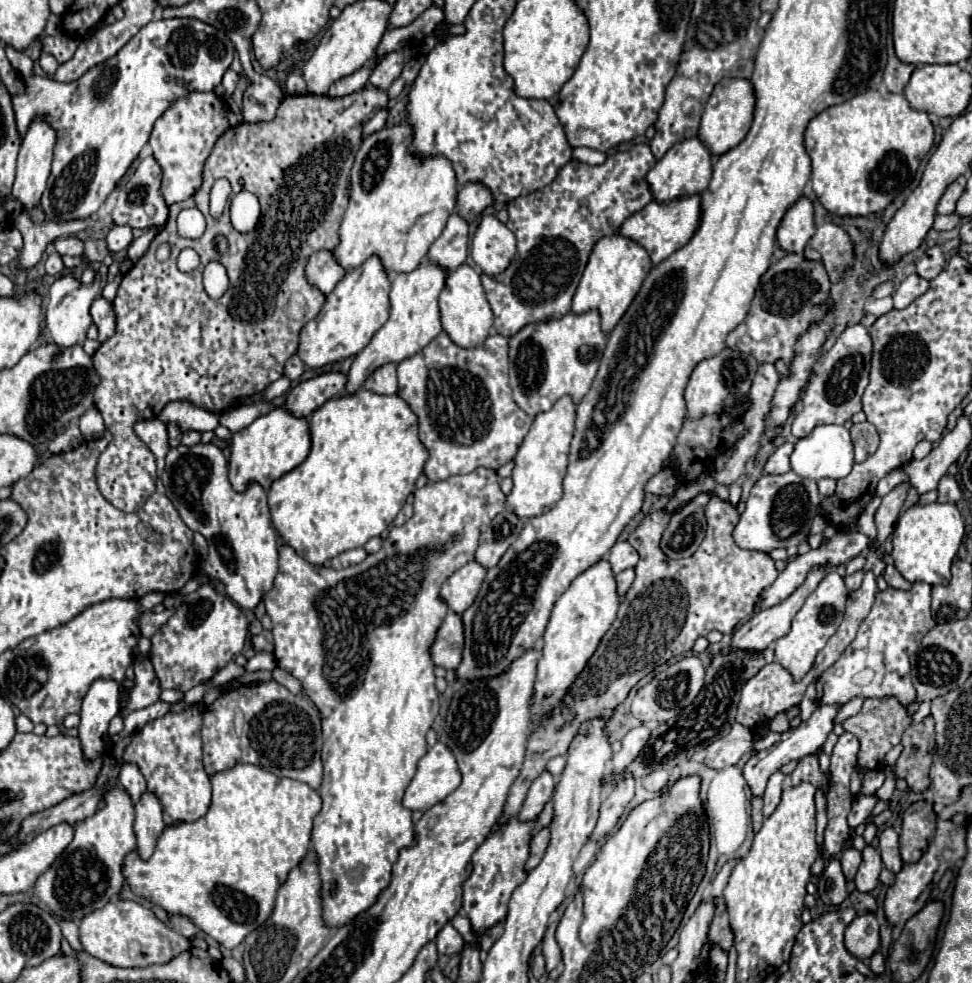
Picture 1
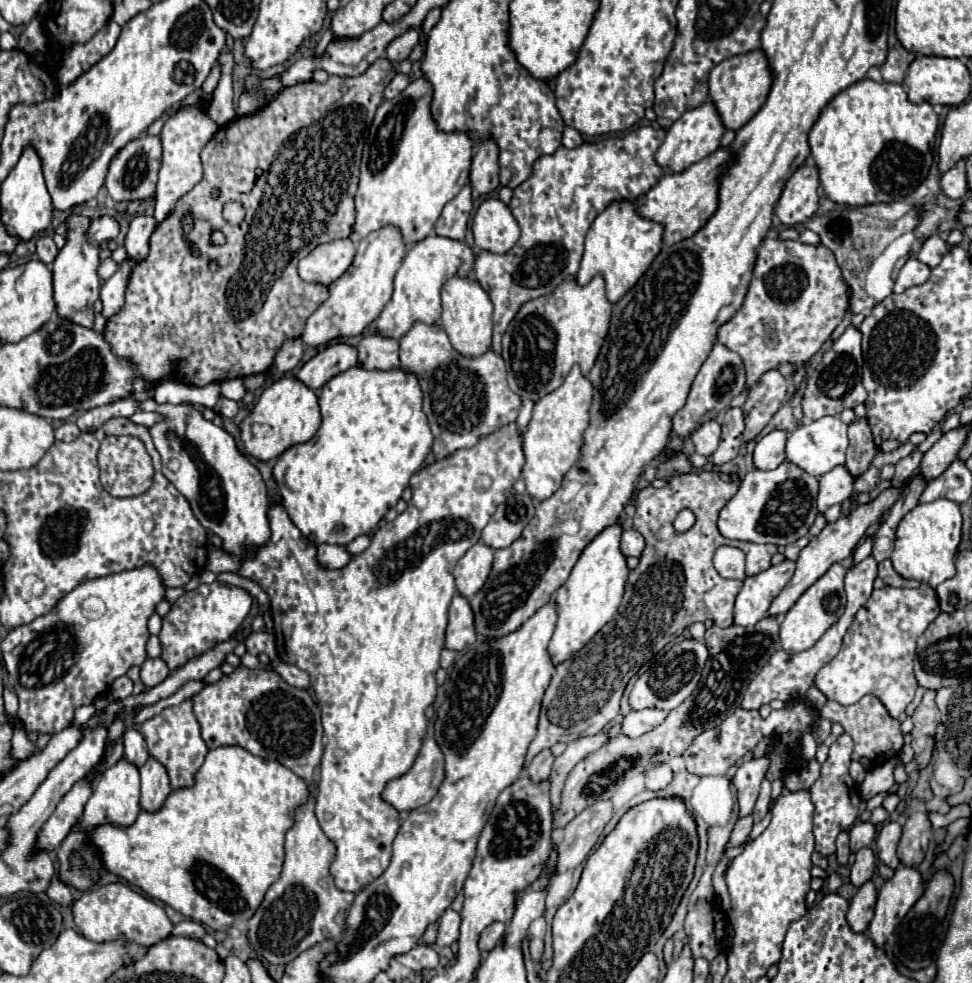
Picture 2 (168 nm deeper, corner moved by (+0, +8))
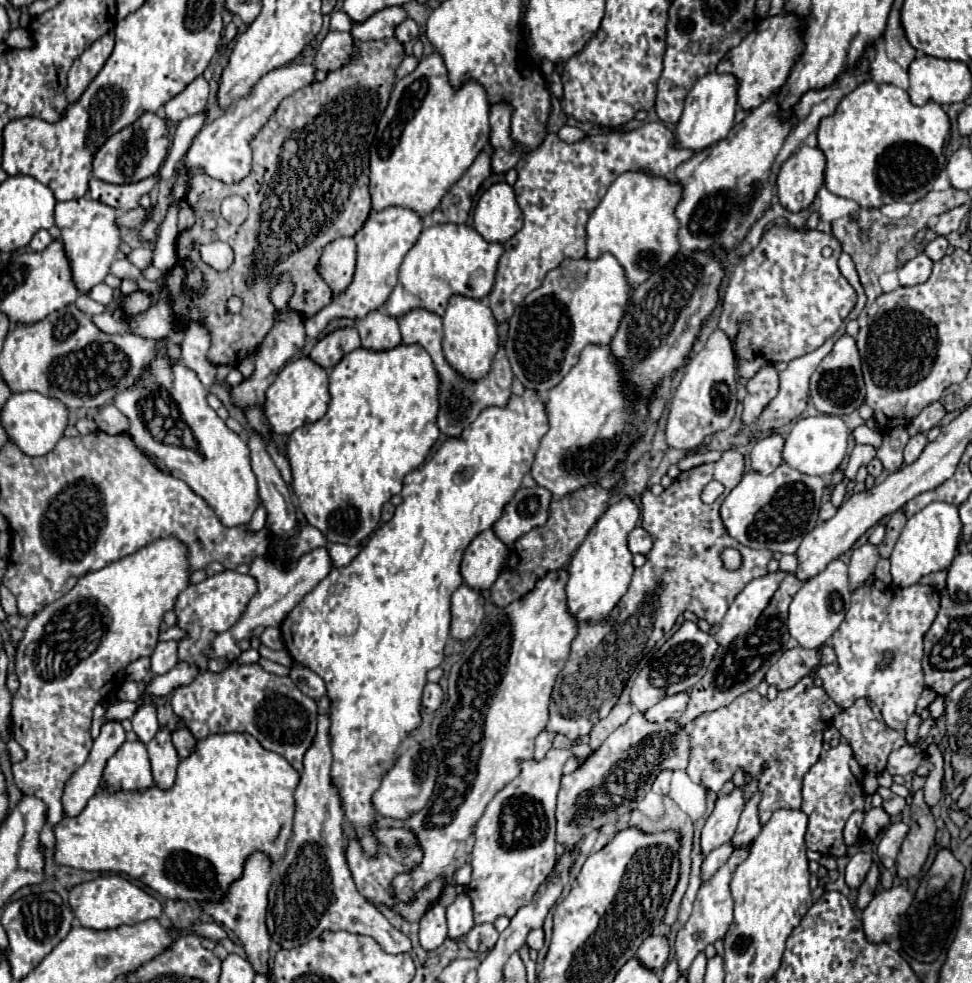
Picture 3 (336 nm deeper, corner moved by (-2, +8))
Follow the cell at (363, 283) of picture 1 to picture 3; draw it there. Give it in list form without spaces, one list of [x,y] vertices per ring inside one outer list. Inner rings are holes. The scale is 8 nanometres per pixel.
[[[401,206],[371,210],[363,228],[353,236],[357,242],[357,270],[355,270],[353,282],[349,284],[349,288],[343,294],[335,296],[331,300],[331,304],[327,304],[315,316],[309,316],[305,320],[307,336],[317,338],[319,332],[323,332],[325,326],[329,324],[329,320],[333,320],[333,318],[359,320],[359,318],[363,318],[363,314],[369,314],[371,310],[381,308],[387,302],[389,294],[393,292],[393,288],[397,284],[399,266],[401,266],[405,254],[417,242],[421,230],[423,230],[423,220],[415,210],[401,208]]]

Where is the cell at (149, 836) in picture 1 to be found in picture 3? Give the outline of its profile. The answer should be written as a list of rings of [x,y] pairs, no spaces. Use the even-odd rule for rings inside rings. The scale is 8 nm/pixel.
[[[159,728],[155,738],[147,744],[149,758],[151,758],[151,768],[153,768],[153,778],[157,786],[173,786],[175,782],[175,770],[179,766],[179,756],[171,740],[171,730],[169,728]]]

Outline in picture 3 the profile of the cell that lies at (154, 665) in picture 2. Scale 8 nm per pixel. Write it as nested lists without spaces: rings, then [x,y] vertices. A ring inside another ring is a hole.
[[[177,640],[159,642],[155,652],[151,654],[151,672],[153,674],[167,674],[171,668],[177,666]]]

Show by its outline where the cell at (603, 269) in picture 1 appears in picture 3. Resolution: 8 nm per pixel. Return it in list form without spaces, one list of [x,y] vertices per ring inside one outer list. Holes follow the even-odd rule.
[[[625,172],[607,190],[599,206],[587,222],[587,258],[611,252],[625,268],[627,280],[637,286],[645,282],[653,270],[661,270],[679,252],[679,220],[675,206],[683,198],[683,186],[665,176],[651,172]]]

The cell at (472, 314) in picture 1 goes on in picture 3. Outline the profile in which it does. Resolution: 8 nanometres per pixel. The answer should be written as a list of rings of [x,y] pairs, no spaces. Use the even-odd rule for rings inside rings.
[[[455,296],[455,298],[451,298],[447,312],[443,316],[443,332],[445,332],[443,354],[445,354],[445,360],[449,362],[449,366],[467,380],[485,378],[491,370],[493,356],[497,354],[497,348],[499,348],[497,322],[491,314],[491,308],[479,300]]]

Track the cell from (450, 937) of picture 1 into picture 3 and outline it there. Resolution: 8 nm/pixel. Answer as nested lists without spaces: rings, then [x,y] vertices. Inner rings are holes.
[[[467,894],[455,898],[455,902],[447,908],[449,922],[449,938],[461,938],[473,928],[473,910]]]

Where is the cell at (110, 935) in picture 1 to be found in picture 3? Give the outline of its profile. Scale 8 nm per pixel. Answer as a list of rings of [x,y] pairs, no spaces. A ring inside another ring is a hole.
[[[99,876],[89,882],[77,884],[69,892],[69,906],[73,908],[73,914],[85,928],[93,930],[107,930],[107,928],[117,928],[121,924],[137,924],[149,918],[159,918],[163,914],[161,904],[157,898],[141,890],[139,886],[131,884],[127,878],[121,876]]]

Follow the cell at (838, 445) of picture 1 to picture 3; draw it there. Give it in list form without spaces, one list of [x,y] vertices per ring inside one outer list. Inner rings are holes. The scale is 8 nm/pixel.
[[[819,414],[813,418],[801,418],[785,438],[783,462],[803,474],[829,476],[837,470],[837,466],[843,462],[847,454],[847,436],[849,428],[839,416]]]

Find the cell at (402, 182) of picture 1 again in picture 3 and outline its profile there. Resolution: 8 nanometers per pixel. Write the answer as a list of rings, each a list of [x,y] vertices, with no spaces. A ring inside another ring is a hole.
[[[433,52],[433,54],[425,56],[425,58],[421,58],[421,60],[419,60],[419,66],[417,66],[411,74],[407,74],[405,78],[399,78],[399,80],[395,82],[393,92],[391,92],[391,100],[389,100],[389,106],[387,106],[383,118],[381,118],[379,124],[377,124],[377,136],[375,136],[373,146],[371,146],[371,184],[369,184],[371,200],[373,200],[373,210],[383,210],[383,208],[387,208],[387,206],[403,206],[403,208],[415,210],[419,216],[425,216],[425,214],[429,214],[431,210],[435,210],[435,206],[439,206],[443,194],[447,194],[447,190],[463,176],[463,172],[465,172],[465,170],[471,166],[471,162],[477,158],[479,150],[483,150],[483,146],[489,144],[489,132],[491,132],[491,128],[489,128],[489,108],[491,108],[491,104],[489,104],[487,90],[485,90],[479,82],[467,80],[467,82],[465,82],[463,86],[459,86],[459,88],[451,86],[449,78],[447,78],[445,62],[443,62],[443,58],[441,58],[439,52]]]

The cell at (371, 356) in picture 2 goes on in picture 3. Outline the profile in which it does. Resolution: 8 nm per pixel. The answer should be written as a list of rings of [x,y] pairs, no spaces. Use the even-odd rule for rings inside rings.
[[[373,310],[365,318],[357,320],[357,330],[361,336],[363,348],[369,348],[369,350],[389,350],[401,344],[397,318],[379,310]]]

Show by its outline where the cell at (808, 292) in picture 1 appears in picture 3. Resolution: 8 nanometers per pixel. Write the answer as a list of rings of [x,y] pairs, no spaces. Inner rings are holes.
[[[773,226],[761,238],[761,242],[737,264],[731,274],[729,286],[723,298],[723,312],[719,318],[719,328],[727,332],[733,342],[733,350],[739,358],[739,376],[745,384],[755,370],[775,362],[791,362],[803,354],[817,350],[827,338],[831,338],[847,314],[857,302],[853,286],[841,276],[837,268],[837,258],[841,254],[841,244],[833,234],[819,230],[797,230],[789,226]]]

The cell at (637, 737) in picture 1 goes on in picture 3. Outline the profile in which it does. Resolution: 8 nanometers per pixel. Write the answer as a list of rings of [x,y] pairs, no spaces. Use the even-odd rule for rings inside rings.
[[[677,692],[677,694],[665,696],[645,712],[645,718],[649,722],[665,722],[667,718],[679,716],[687,708],[687,702],[689,702],[689,692]]]

